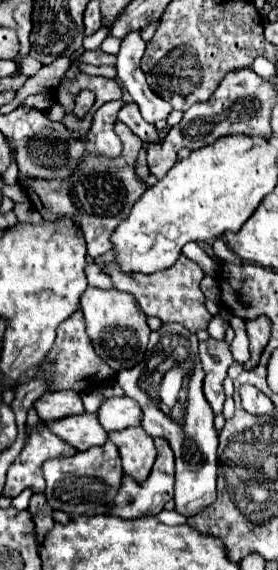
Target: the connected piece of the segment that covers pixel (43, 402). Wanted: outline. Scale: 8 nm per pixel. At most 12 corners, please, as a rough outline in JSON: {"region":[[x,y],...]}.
{"region":[[47,392],[35,402],[41,420],[83,414],[77,392]]}

